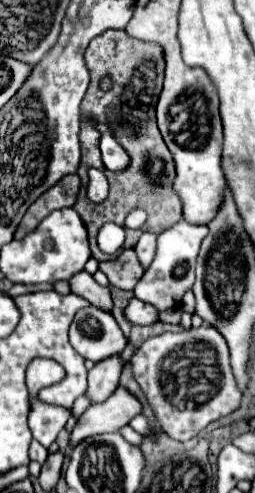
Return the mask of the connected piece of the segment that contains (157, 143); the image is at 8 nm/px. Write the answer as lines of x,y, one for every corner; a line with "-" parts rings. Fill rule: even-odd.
106,30
90,42
84,58
86,58
86,66
90,70
92,80
90,80
90,88
88,88
88,92
84,96
84,104
82,104
82,112
84,112
84,120
82,120
82,128
80,128
82,162
78,168
78,176
82,178
82,188
80,188
78,200
74,204
74,210
80,214
80,218
84,220
86,228
88,228
92,256
102,262
102,260
116,258
116,254
104,254
96,244
96,236
98,236
102,224
114,222
114,224
122,226
126,230
126,240
120,250
134,248
140,234
144,234
144,232
160,234
166,228
170,228
172,224
176,224
182,218
182,202
180,202
180,196
172,188
174,178
176,178
174,160
172,160
164,140
160,140
162,136
156,128
156,100
158,100
158,94
162,90
162,80
164,80
164,50
162,50
162,46
156,42
136,40
136,38
128,36
124,30
-
106,74
114,78
114,86
112,86
112,90
102,92
98,88
98,84
100,84
100,78
-
106,112
110,112
112,136
130,154
130,166
122,172
106,170
106,166
100,158
100,148
98,148
100,132
94,128
92,120
98,124
106,122
108,120
-
152,156
160,158
160,174
156,176
156,182
152,182
152,178
150,178
150,162
152,162
150,158
-
90,168
102,170
110,184
108,198
98,204
90,202
86,196
-
132,208
144,208
148,212
148,220
138,230
130,230
124,226
124,218

